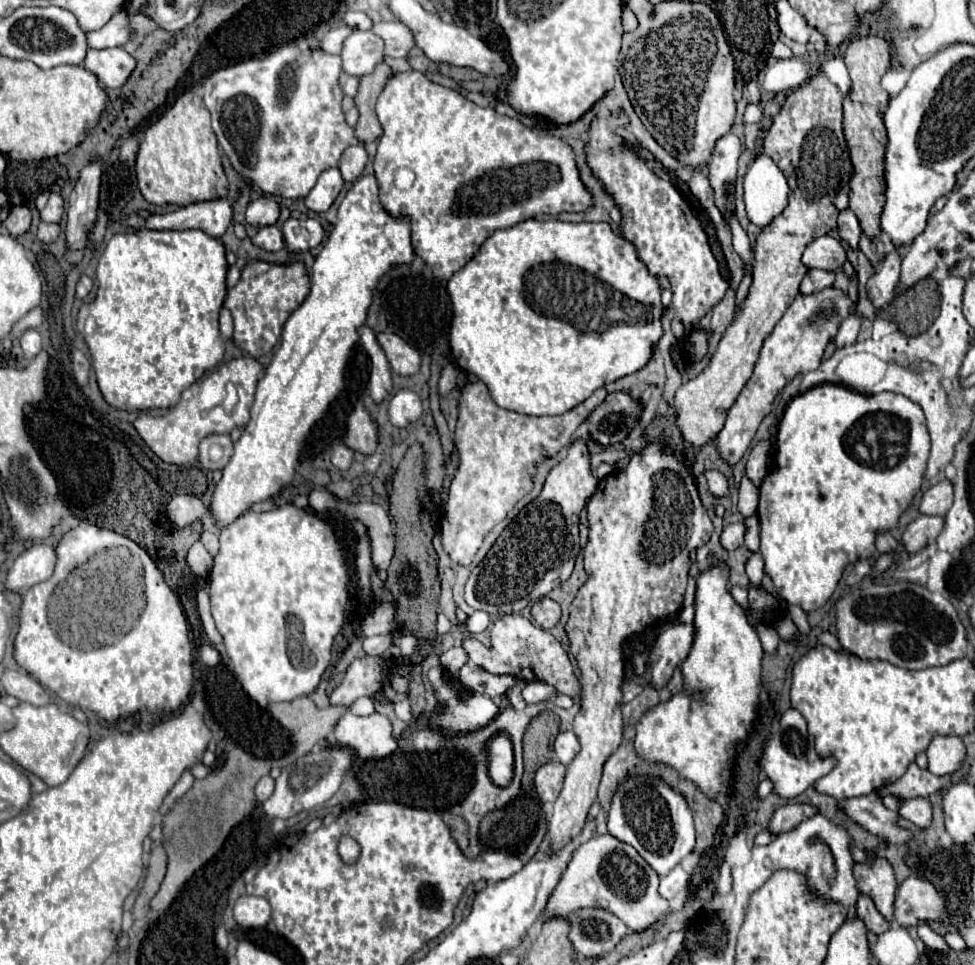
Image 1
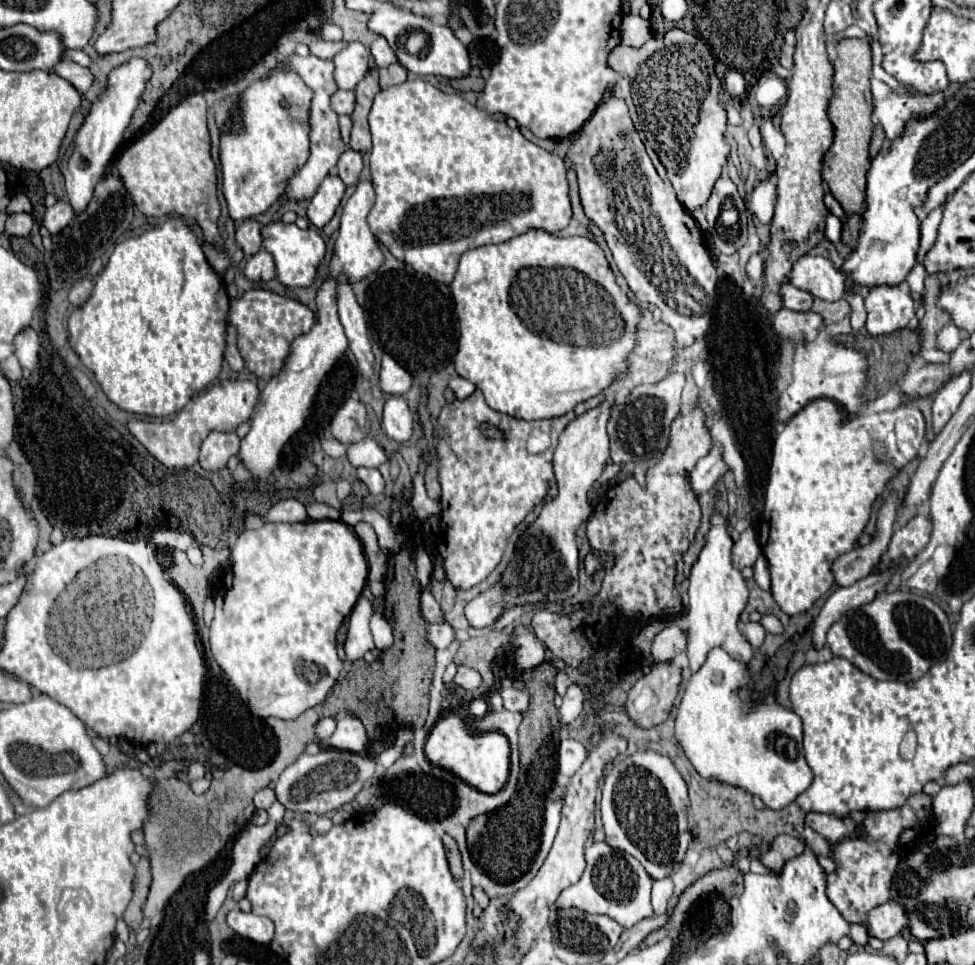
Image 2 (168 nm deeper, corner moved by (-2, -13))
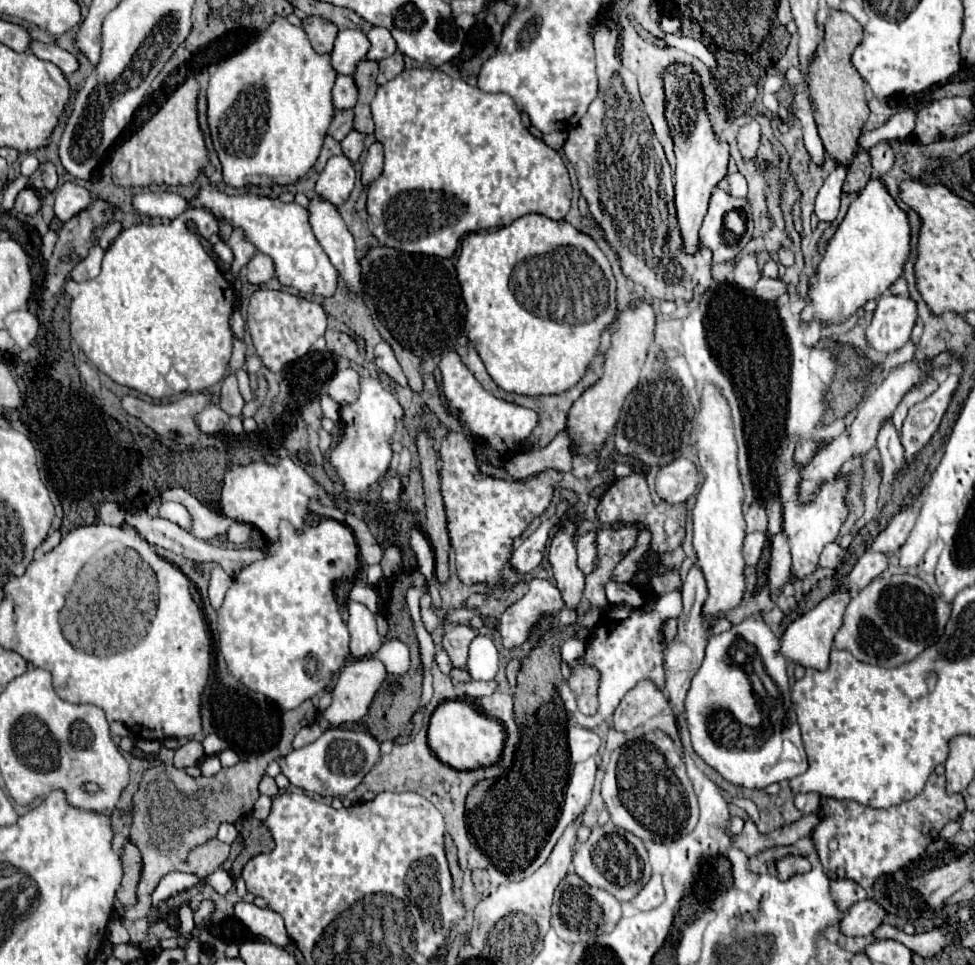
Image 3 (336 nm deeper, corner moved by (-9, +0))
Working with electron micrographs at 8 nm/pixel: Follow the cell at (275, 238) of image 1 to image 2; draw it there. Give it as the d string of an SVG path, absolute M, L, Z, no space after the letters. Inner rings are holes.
M261 249L259 253L251 255L245 265L245 277L251 281L269 281L275 277L275 259L271 259L271 253Z

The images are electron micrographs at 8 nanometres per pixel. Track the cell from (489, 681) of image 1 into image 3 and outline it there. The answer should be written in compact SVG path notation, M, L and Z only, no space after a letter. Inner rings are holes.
M456 624L452 630L448 630L442 636L442 648L446 650L446 654L450 656L450 660L456 668L466 666L468 646L474 640L474 636L476 636L476 632L466 624Z

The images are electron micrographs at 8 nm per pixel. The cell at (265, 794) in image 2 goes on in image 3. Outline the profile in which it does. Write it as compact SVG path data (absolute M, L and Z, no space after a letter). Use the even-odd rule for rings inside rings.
M264 776L264 778L262 778L258 790L260 790L260 794L266 794L266 796L270 796L270 798L274 798L274 796L278 794L278 786L276 786L274 778L270 778L270 776Z

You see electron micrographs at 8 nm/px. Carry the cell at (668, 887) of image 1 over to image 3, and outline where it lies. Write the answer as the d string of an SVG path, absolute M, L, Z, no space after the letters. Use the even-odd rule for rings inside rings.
M654 874L648 884L630 900L630 904L636 908L636 910L642 910L642 912L648 912L652 908L656 908L658 904L662 904L664 900L664 888L662 888L662 880L658 874Z

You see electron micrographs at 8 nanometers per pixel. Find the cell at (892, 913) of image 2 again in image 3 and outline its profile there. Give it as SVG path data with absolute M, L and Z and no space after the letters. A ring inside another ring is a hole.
M870 898L856 902L850 906L840 918L840 932L844 936L868 936L872 934L884 920L886 912L880 906L874 906Z

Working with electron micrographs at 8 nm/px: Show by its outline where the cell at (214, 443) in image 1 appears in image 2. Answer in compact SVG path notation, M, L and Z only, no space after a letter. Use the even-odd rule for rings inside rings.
M213 431L201 447L199 463L205 471L217 473L227 467L229 457L237 455L239 451L239 437L235 433L217 433Z

